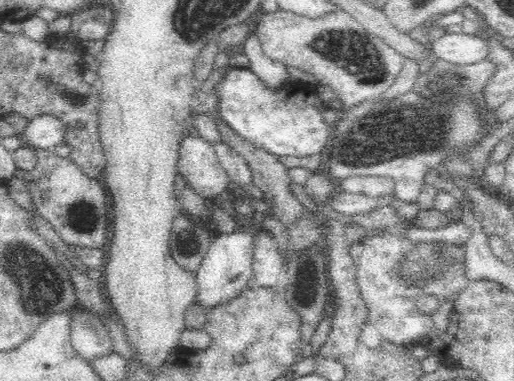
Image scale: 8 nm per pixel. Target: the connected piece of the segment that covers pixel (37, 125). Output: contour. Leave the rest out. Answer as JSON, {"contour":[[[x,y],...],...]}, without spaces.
{"contour":[[[38,116],[28,122],[28,128],[22,132],[24,146],[34,150],[54,150],[58,142],[64,142],[68,128],[56,116]]]}

